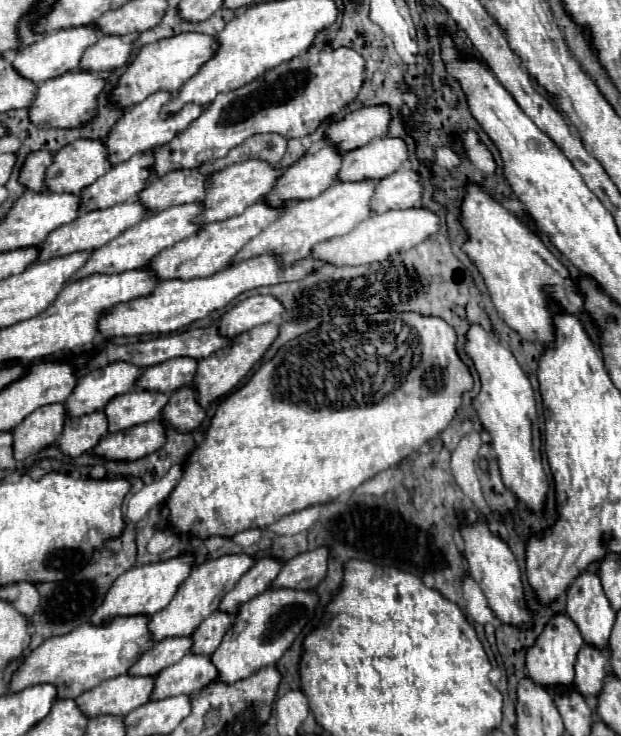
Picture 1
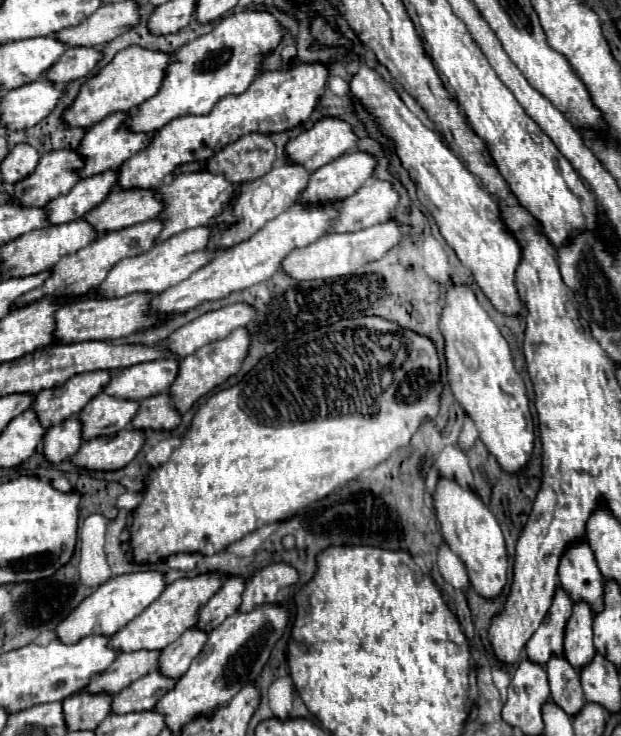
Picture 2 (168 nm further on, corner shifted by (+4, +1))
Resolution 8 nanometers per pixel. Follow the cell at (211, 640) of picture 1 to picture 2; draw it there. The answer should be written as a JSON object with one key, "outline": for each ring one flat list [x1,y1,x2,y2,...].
{"outline":[[190,627,178,641,162,649,160,671,166,671,166,675,184,675,192,659,204,649,206,641,208,641,208,633,204,629]]}

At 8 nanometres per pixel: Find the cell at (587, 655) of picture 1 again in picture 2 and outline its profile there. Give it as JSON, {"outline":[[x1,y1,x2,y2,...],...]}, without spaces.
{"outline":[[574,603,574,615,566,625,566,643,564,643,564,657,566,661,580,671,594,659,594,643,592,643,592,623,594,615,586,603]]}

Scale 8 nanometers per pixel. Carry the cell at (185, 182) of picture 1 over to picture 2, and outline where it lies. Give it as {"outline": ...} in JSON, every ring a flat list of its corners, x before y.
{"outline":[[118,189,106,197,102,207,96,207,84,219,102,231,116,231,136,223,144,223,162,213,164,201,156,197,156,189]]}

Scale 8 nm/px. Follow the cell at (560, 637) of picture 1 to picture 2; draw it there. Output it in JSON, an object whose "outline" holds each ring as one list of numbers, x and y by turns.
{"outline":[[558,587,558,595,554,595,554,603,546,619,526,643,526,653,532,663,546,665,550,657,564,657,564,633,566,623,572,617,572,605,574,603,570,603,570,599,566,599]]}

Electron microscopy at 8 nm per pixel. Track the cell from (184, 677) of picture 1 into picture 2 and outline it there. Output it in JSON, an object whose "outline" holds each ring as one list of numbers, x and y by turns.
{"outline":[[154,671,150,675,144,675,142,679,134,681,126,689,114,695,114,713,126,713,126,711,148,711,154,707,162,695,172,691,176,687,178,679,166,677,160,671]]}

